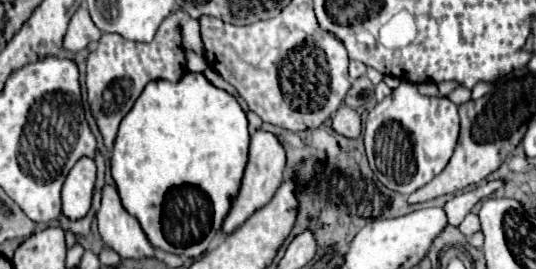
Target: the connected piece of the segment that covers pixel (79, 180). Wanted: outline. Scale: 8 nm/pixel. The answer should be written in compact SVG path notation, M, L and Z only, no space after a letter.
M82 157L68 173L62 185L62 213L76 221L90 211L92 189L96 181L96 165L92 159Z

